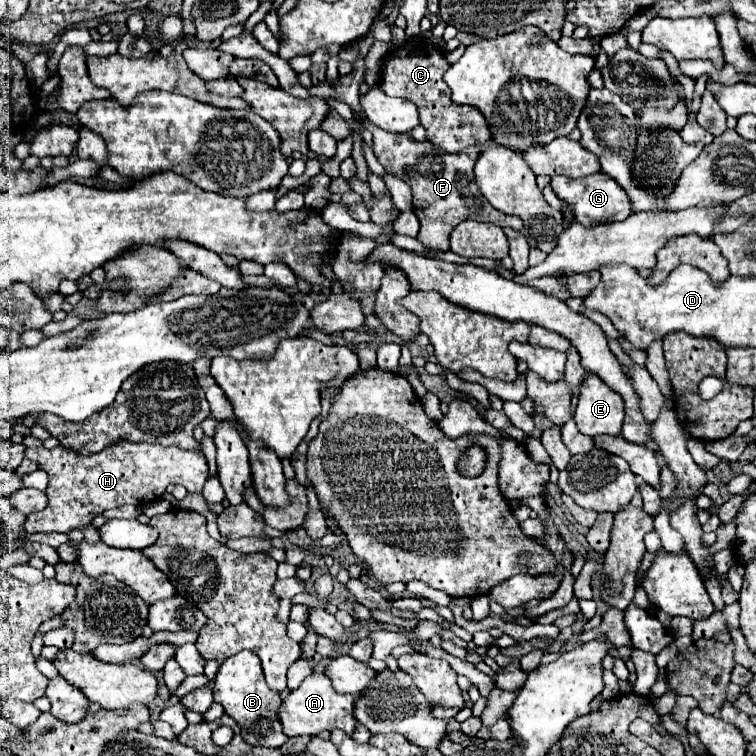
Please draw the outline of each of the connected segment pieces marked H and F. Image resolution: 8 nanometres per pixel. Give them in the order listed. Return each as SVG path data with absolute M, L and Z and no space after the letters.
M120 440L96 454L80 454L66 450L62 446L54 450L46 448L26 448L26 458L40 464L48 472L50 482L46 488L48 506L36 514L28 514L24 530L34 532L72 532L82 530L92 522L94 516L110 508L120 508L124 504L144 506L158 500L170 484L182 484L188 492L202 492L206 478L210 476L208 464L202 452L182 450L176 446L148 444L148 442L128 442Z
M364 122L364 128L368 128L374 134L374 154L378 158L378 162L384 168L388 168L390 172L394 172L396 176L400 176L410 186L412 198L414 198L414 202L412 202L414 214L420 220L420 232L416 238L426 248L438 250L438 252L448 252L450 250L448 248L450 232L464 220L490 222L500 228L510 226L514 230L522 230L520 218L502 214L496 208L492 208L488 204L488 200L482 196L480 188L476 186L474 164L476 164L480 152L484 152L484 148L472 146L472 148L464 148L456 154L450 154L450 152L444 152L442 148L436 148L428 140L418 142L410 134L408 136L388 134L368 122Z

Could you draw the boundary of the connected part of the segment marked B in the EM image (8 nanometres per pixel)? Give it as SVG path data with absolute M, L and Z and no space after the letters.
M242 650L234 656L230 656L218 670L216 680L212 684L214 690L214 702L224 706L224 712L232 716L240 728L242 738L252 746L266 746L266 748L280 748L286 744L288 736L282 732L282 724L276 716L276 710L280 708L280 694L272 688L268 688L260 658L252 650Z

